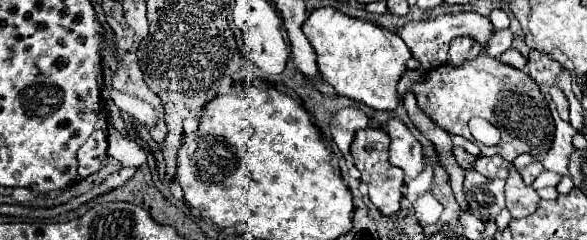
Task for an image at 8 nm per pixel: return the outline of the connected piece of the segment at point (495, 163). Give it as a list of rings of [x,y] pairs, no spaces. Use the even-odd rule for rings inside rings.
[[[499,156],[493,158],[477,158],[477,170],[487,178],[507,178],[507,162]]]

